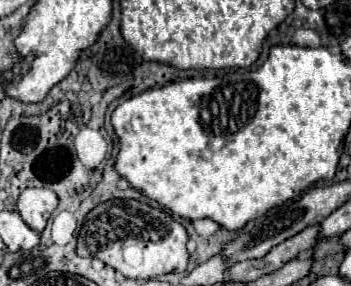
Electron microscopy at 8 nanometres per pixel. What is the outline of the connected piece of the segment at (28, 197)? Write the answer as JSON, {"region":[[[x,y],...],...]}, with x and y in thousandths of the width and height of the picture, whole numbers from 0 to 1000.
{"region":[[[71,657],[48,699],[48,734],[66,776],[117,818],[145,741],[162,727],[162,699],[157,671],[134,657]]]}

